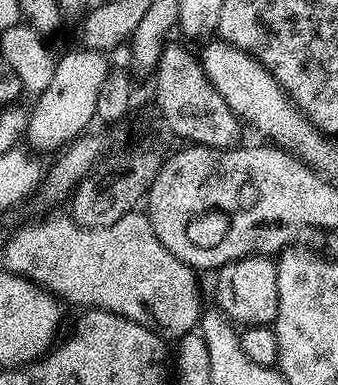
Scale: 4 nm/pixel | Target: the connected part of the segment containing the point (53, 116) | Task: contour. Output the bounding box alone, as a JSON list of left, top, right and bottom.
[25,48,109,151]

